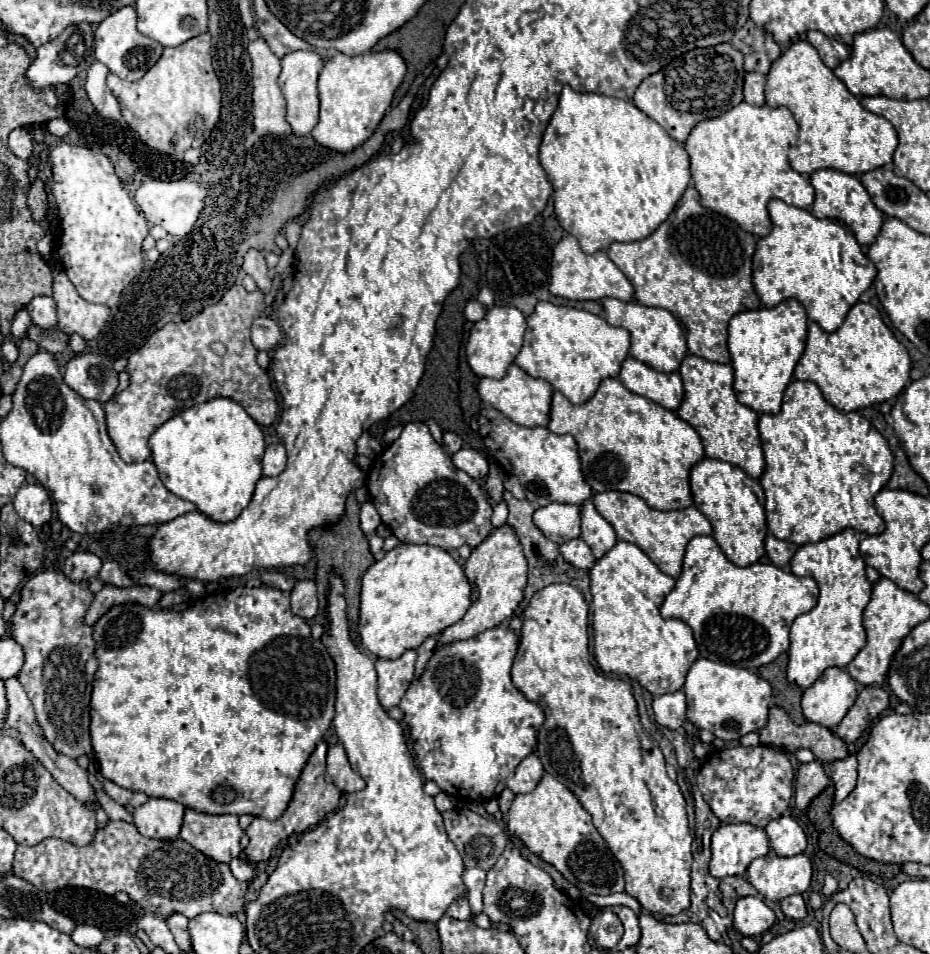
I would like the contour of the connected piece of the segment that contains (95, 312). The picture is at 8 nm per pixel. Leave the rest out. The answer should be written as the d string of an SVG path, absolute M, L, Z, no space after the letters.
M64 272L54 276L54 300L58 306L58 330L68 336L76 332L84 340L92 340L110 316L108 306L84 300Z

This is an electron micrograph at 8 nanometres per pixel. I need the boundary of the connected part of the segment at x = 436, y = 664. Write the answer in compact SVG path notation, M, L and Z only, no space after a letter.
M496 626L474 638L446 644L434 650L422 678L406 690L400 702L404 722L410 728L412 748L426 780L434 780L450 796L478 802L496 798L504 790L508 774L536 748L536 734L544 722L544 712L536 702L526 700L510 680L516 648L518 634L506 626Z

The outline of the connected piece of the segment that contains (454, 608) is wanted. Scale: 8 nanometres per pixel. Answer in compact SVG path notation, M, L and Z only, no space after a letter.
M400 544L378 558L362 578L356 632L362 646L378 658L396 660L428 636L456 624L470 608L470 584L460 564L442 548Z

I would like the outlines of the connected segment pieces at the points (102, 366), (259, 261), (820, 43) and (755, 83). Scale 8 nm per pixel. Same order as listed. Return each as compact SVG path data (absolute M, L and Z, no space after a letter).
M78 354L66 364L64 382L82 398L104 404L114 396L118 372L112 368L112 362L106 356Z
M248 250L248 254L244 256L244 264L242 270L254 278L254 282L258 284L258 288L266 294L270 290L270 278L268 278L268 268L266 268L266 260L264 254L260 250Z
M808 32L806 34L808 42L818 50L822 62L828 66L828 68L836 68L840 62L844 62L846 58L850 58L852 54L852 48L834 40L834 38L828 38L826 34L822 32Z
M746 72L746 76L744 76L744 102L762 106L764 104L764 82L766 82L764 74Z

